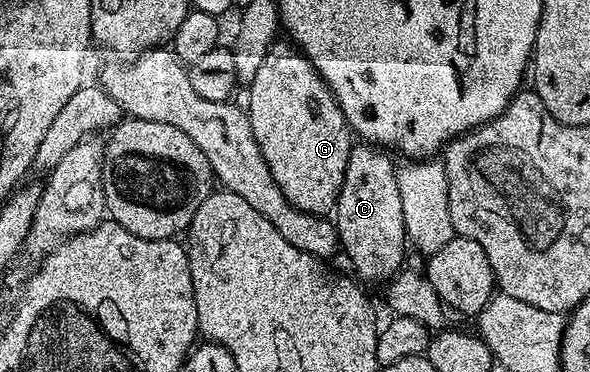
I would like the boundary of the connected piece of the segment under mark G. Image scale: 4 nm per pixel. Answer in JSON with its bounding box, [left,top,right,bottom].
[248,41,352,216]

